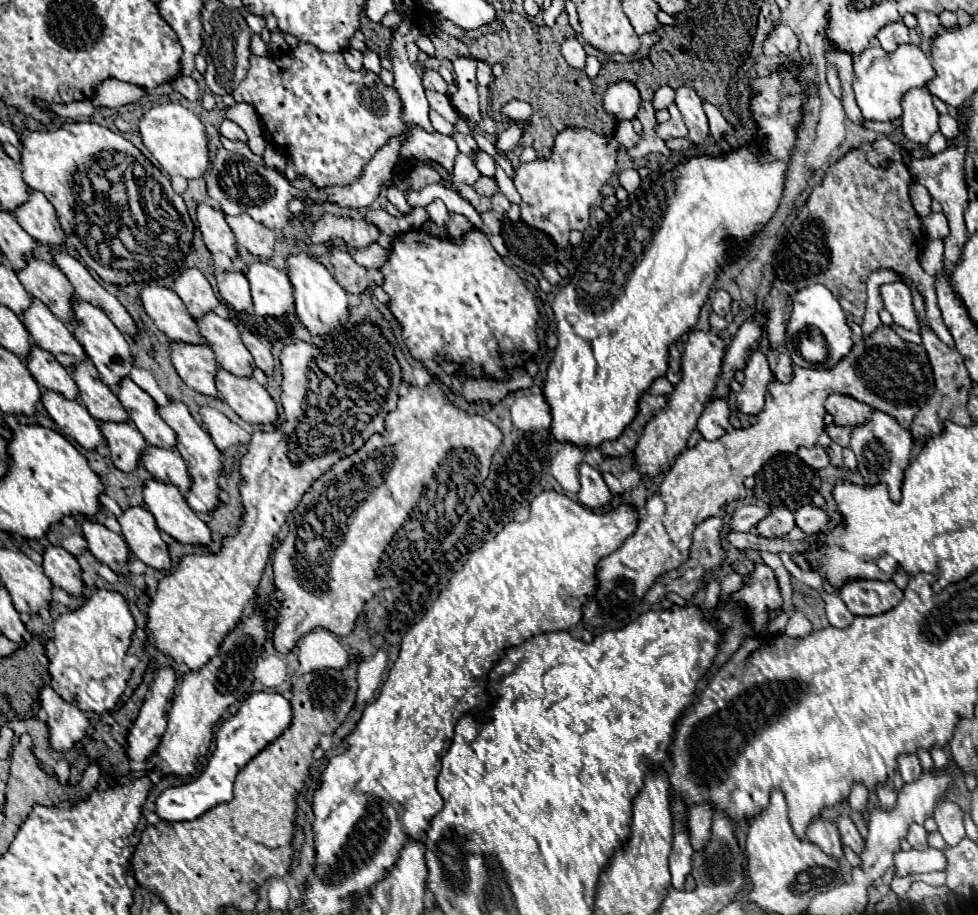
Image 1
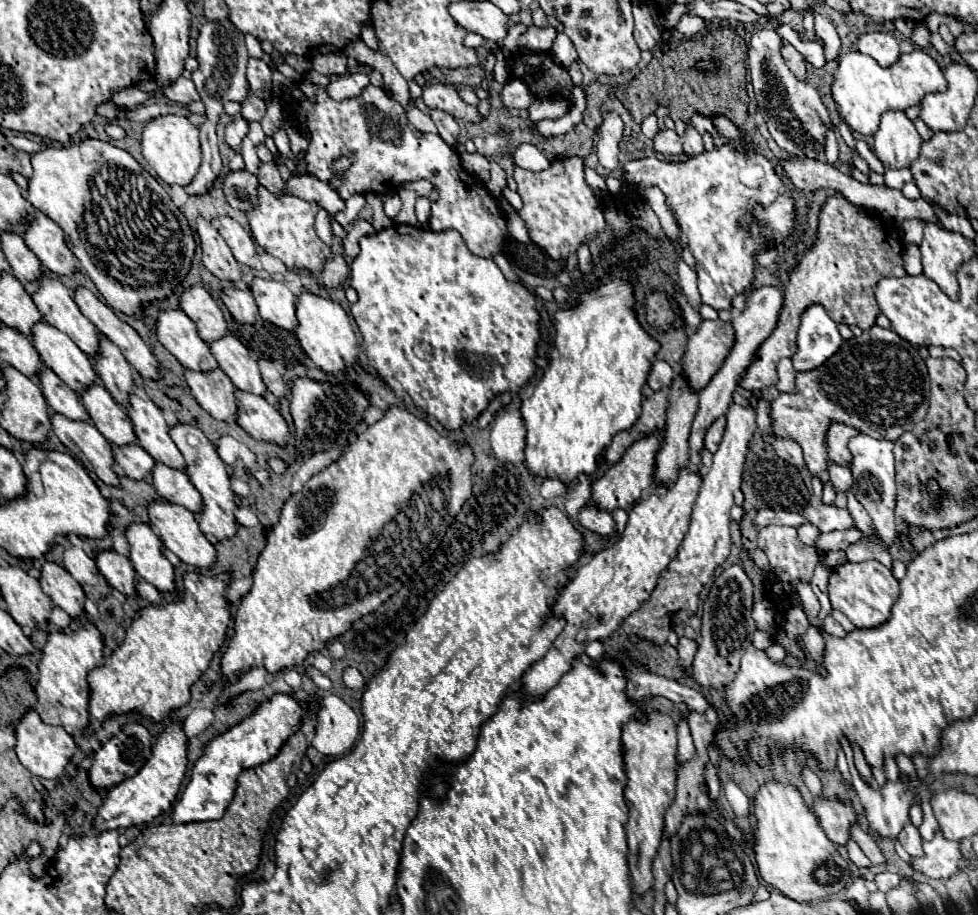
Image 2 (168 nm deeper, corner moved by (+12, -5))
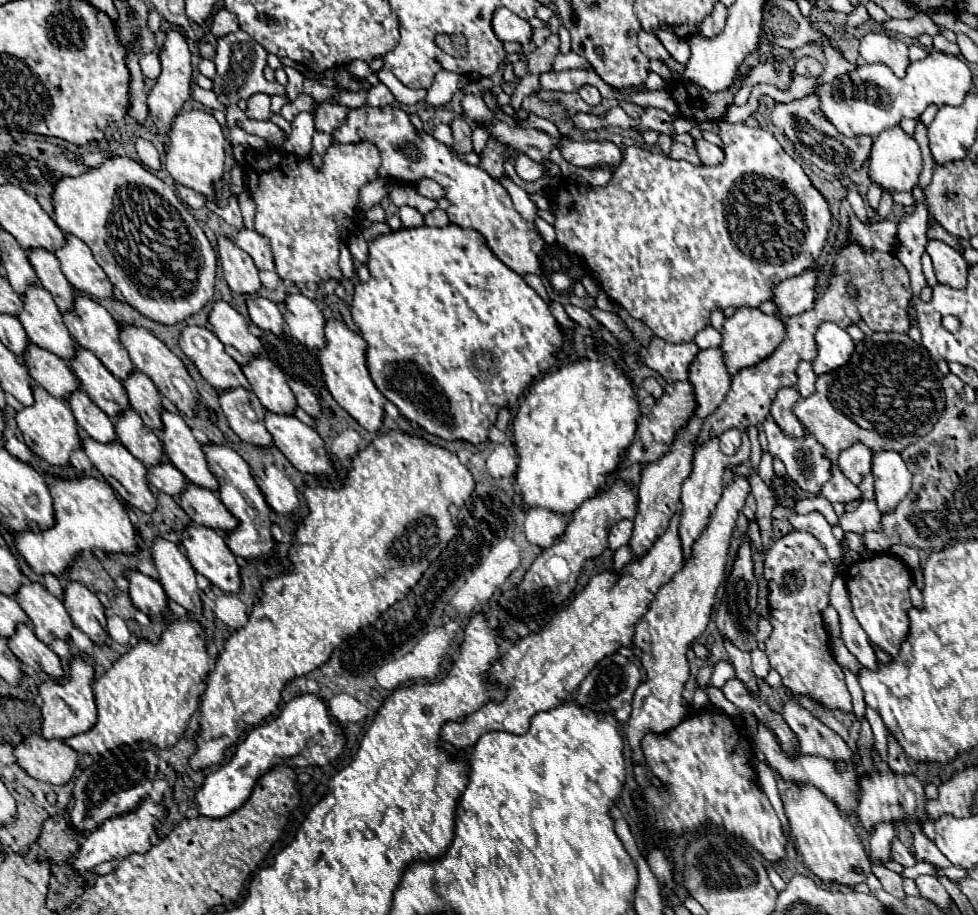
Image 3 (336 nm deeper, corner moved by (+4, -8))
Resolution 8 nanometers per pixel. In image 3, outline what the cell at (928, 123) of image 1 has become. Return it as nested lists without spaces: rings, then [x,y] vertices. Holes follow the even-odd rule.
[[[900,126],[884,130],[872,144],[868,174],[874,184],[878,184],[884,192],[910,192],[918,184],[918,176],[922,172],[922,154],[912,136],[908,136]]]

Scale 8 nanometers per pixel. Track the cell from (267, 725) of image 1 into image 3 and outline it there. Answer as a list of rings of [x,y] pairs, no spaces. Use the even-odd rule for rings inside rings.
[[[302,694],[284,704],[278,718],[256,726],[248,732],[246,740],[238,746],[234,758],[206,776],[204,786],[196,792],[196,804],[200,814],[208,818],[222,818],[238,810],[250,796],[256,780],[270,772],[274,766],[286,764],[292,768],[326,766],[338,758],[344,750],[344,728],[328,716],[328,706],[316,694]],[[306,750],[306,754],[302,754]]]

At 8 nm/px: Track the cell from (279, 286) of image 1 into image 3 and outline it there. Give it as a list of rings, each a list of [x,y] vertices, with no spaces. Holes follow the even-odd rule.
[[[290,294],[286,298],[286,314],[284,314],[288,332],[308,350],[318,352],[324,348],[324,324],[326,318],[322,310],[310,298],[302,294]]]

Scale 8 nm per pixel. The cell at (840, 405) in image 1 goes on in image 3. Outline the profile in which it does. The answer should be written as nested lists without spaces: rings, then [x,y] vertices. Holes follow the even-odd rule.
[[[854,444],[846,450],[840,452],[838,456],[838,468],[842,470],[842,474],[854,482],[854,484],[860,484],[862,478],[866,474],[870,474],[870,464],[872,464],[872,454],[870,450],[864,446],[864,444]]]

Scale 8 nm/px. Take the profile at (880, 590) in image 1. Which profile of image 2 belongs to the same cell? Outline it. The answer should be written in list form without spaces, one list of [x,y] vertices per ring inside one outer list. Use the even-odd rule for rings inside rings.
[[[880,561],[862,563],[842,563],[832,569],[828,579],[828,597],[834,609],[842,611],[856,627],[876,627],[890,617],[890,609],[898,599],[898,581],[892,577],[890,569]]]

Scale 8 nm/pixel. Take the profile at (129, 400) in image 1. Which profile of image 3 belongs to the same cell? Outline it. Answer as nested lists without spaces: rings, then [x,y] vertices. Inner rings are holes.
[[[162,412],[162,422],[164,422],[164,432],[162,432],[162,442],[166,456],[170,462],[196,486],[208,488],[216,492],[216,476],[208,470],[208,462],[202,450],[202,444],[194,438],[192,430],[188,424],[182,420],[180,414],[172,412]]]

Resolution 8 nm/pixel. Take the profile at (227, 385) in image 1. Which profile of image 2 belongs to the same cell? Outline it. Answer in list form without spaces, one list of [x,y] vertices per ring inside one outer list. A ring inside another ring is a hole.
[[[236,389],[234,395],[238,401],[236,423],[246,433],[250,433],[254,439],[260,439],[260,441],[270,441],[278,445],[286,443],[290,429],[276,407],[266,403],[264,397],[256,397],[240,389]]]

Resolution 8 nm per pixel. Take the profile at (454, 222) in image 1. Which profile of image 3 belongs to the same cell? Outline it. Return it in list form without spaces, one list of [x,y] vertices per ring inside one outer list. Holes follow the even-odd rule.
[[[362,106],[356,110],[350,110],[346,124],[332,132],[334,144],[346,144],[346,142],[360,142],[370,140],[378,146],[382,156],[382,166],[378,170],[380,176],[386,176],[390,180],[402,182],[402,184],[414,184],[420,178],[432,178],[436,180],[444,190],[446,198],[452,204],[452,214],[448,214],[452,224],[458,224],[462,228],[474,228],[478,230],[486,244],[492,248],[492,252],[514,272],[520,276],[524,274],[540,274],[540,252],[544,248],[542,234],[536,230],[534,222],[524,220],[510,200],[510,194],[506,188],[494,180],[486,170],[480,166],[470,166],[462,162],[456,154],[450,152],[448,146],[432,138],[430,134],[422,132],[418,134],[412,126],[408,114],[398,106],[386,106],[386,108],[372,108]]]

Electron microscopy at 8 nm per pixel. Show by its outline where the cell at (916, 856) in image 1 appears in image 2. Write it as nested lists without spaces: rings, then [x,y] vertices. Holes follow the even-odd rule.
[[[936,833],[930,843],[924,843],[924,855],[912,857],[910,867],[928,879],[946,879],[958,869],[960,855],[958,843],[946,841]]]

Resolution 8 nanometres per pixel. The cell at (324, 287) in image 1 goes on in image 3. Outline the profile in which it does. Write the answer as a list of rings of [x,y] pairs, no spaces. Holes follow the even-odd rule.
[[[328,320],[326,322],[326,346],[318,354],[324,372],[324,382],[334,400],[342,410],[346,410],[364,430],[378,432],[384,418],[386,398],[374,386],[366,368],[366,342],[360,334],[350,332],[346,324]]]

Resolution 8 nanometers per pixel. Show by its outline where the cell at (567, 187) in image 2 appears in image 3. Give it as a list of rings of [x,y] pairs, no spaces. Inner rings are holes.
[[[720,122],[720,132],[722,132],[722,144],[724,144],[724,154],[726,160],[718,166],[694,166],[686,160],[674,160],[664,154],[654,154],[648,150],[642,150],[638,146],[628,146],[626,156],[622,164],[614,170],[614,178],[608,182],[608,186],[586,186],[586,184],[568,184],[556,194],[556,200],[552,204],[554,216],[556,216],[556,238],[560,244],[564,244],[570,252],[582,254],[584,260],[588,262],[588,268],[592,276],[598,280],[600,288],[636,320],[642,320],[650,330],[664,338],[666,342],[692,342],[694,336],[710,324],[710,314],[714,310],[724,310],[728,306],[742,308],[742,306],[760,306],[762,302],[774,298],[774,288],[778,282],[798,276],[804,270],[808,270],[818,256],[822,254],[828,232],[832,228],[832,212],[830,204],[824,198],[824,194],[810,182],[806,176],[804,168],[800,166],[798,160],[790,158],[780,142],[766,130],[762,128],[748,128],[742,122],[738,124],[728,124]]]

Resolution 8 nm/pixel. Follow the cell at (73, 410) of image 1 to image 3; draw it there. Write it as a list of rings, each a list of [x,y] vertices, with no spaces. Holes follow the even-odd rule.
[[[84,438],[84,452],[88,454],[88,458],[92,460],[92,464],[102,472],[102,476],[106,478],[106,482],[112,486],[112,490],[116,490],[130,506],[142,510],[142,512],[154,512],[156,510],[156,496],[146,480],[146,472],[148,468],[136,460],[136,456],[132,456],[122,444],[118,442],[110,442],[110,444],[100,444],[92,438]]]

